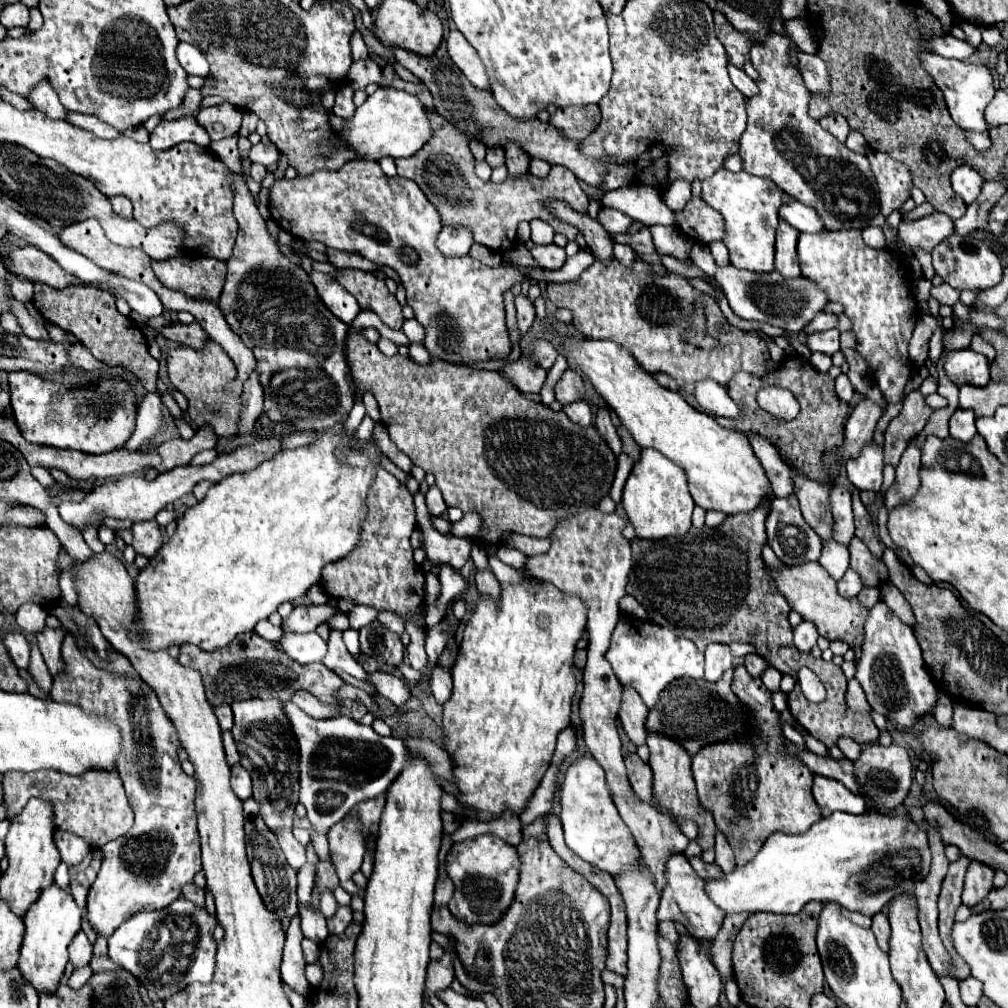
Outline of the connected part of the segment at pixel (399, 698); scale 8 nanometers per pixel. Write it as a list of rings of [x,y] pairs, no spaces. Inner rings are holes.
[[[381,671],[369,673],[367,683],[373,685],[381,697],[389,699],[395,705],[403,705],[411,697],[411,687],[407,687],[401,679],[397,679],[395,675],[389,675],[389,673],[381,673]]]

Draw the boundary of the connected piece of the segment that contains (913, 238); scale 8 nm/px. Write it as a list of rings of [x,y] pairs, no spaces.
[[[933,213],[917,221],[901,221],[897,229],[897,239],[911,253],[927,251],[931,253],[937,243],[949,237],[953,231],[953,221],[943,213]]]

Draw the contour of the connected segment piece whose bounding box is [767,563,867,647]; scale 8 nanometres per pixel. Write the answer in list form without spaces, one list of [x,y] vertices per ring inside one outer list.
[[[803,563],[799,567],[783,565],[781,569],[767,567],[767,573],[775,579],[777,589],[783,593],[789,607],[797,611],[803,617],[803,621],[811,621],[821,637],[829,641],[841,639],[851,647],[853,643],[863,641],[863,625],[867,619],[867,609],[863,609],[857,599],[841,597],[837,593],[837,583],[827,575],[827,571],[819,563]]]

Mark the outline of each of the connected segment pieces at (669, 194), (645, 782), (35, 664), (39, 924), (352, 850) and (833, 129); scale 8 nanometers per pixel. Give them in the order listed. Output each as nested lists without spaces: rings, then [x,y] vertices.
[[[675,181],[665,193],[663,193],[663,201],[671,211],[681,211],[683,205],[687,205],[687,201],[691,199],[691,185],[685,181]]]
[[[631,753],[625,757],[625,767],[627,767],[627,779],[629,779],[633,791],[637,793],[637,797],[651,803],[651,799],[653,799],[651,797],[651,777],[653,777],[653,773],[651,773],[649,765],[643,763],[637,753]]]
[[[37,645],[31,649],[31,660],[27,670],[31,674],[31,677],[33,677],[33,681],[35,681],[45,693],[47,693],[47,689],[51,689],[53,677],[51,677],[51,674],[49,673]]]
[[[47,887],[41,897],[29,907],[23,917],[25,935],[21,943],[21,957],[19,957],[19,971],[23,977],[37,989],[37,991],[55,991],[59,987],[65,965],[69,961],[67,947],[75,933],[81,929],[81,911],[69,891],[69,887]]]
[[[355,819],[341,821],[327,833],[329,839],[329,851],[337,867],[337,875],[341,887],[351,896],[357,895],[363,890],[355,885],[352,876],[359,871],[363,855],[365,855],[365,839],[361,835],[361,825]]]
[[[831,113],[831,115],[823,117],[819,123],[821,123],[821,127],[827,129],[833,137],[837,137],[841,143],[844,143],[845,137],[849,135],[849,125],[847,125],[847,121],[845,121],[841,115]]]

